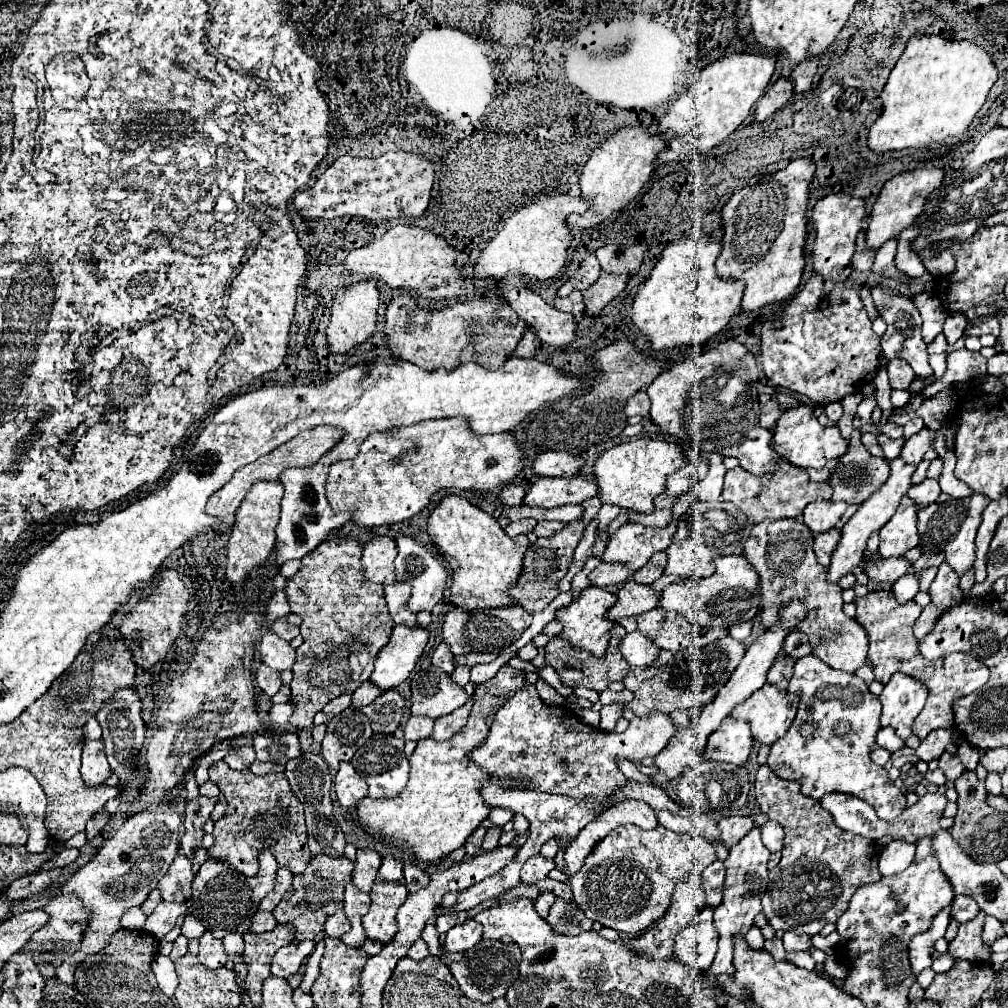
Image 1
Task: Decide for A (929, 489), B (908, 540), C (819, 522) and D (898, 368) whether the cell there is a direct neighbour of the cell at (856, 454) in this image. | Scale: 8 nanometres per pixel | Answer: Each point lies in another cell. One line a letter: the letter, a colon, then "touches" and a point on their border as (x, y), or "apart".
A: apart
B: apart
C: touches (839, 500)
D: apart

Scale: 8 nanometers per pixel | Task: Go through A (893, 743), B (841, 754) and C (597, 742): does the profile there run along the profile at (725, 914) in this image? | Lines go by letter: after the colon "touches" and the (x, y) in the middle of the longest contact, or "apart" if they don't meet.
A: apart
B: apart
C: apart

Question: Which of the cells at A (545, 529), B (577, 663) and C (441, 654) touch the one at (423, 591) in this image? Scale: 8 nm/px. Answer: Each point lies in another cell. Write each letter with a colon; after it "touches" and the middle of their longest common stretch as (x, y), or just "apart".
A: apart
B: apart
C: apart

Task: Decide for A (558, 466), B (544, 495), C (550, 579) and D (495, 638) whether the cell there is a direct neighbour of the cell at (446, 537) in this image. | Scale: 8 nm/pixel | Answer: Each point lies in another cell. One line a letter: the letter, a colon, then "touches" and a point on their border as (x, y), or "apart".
A: apart
B: apart
C: touches (518, 576)
D: touches (480, 608)

